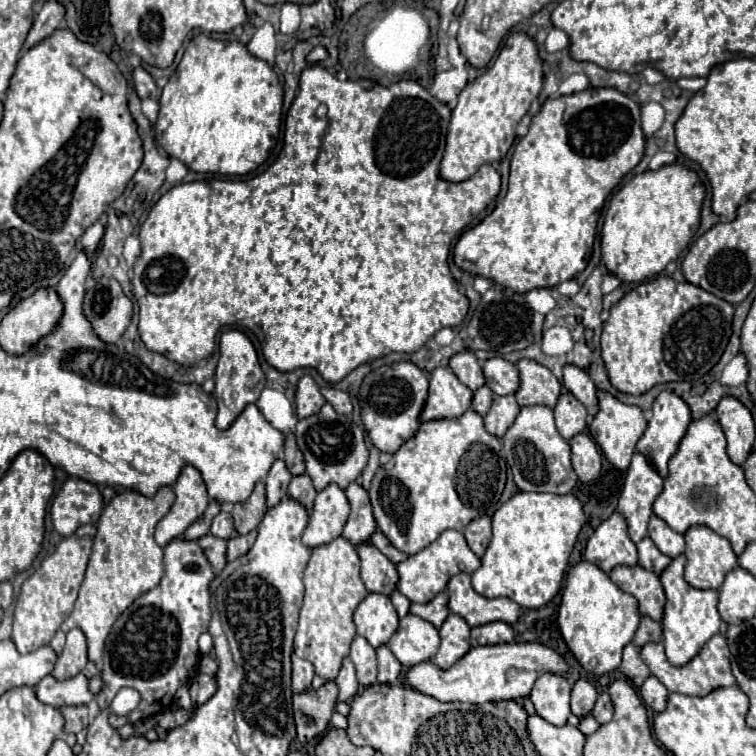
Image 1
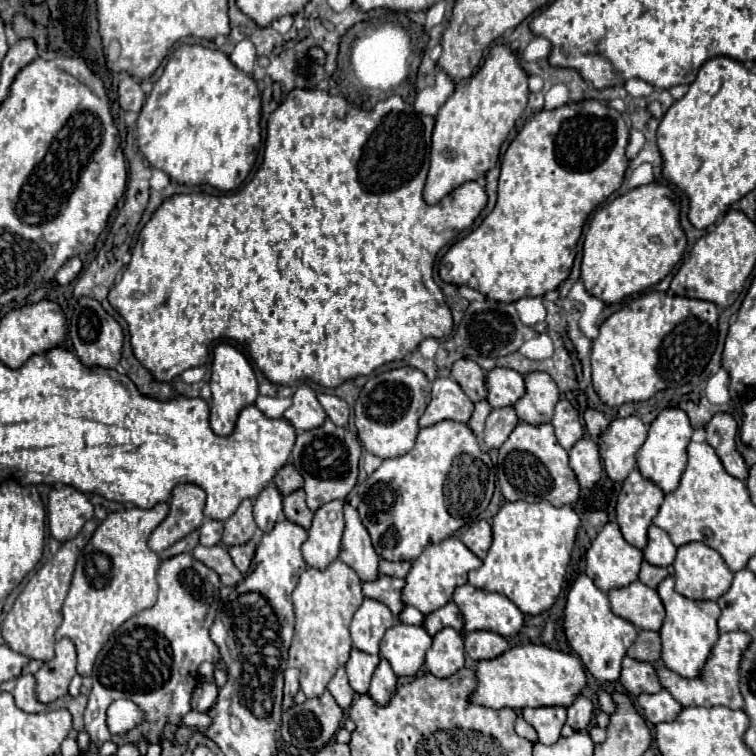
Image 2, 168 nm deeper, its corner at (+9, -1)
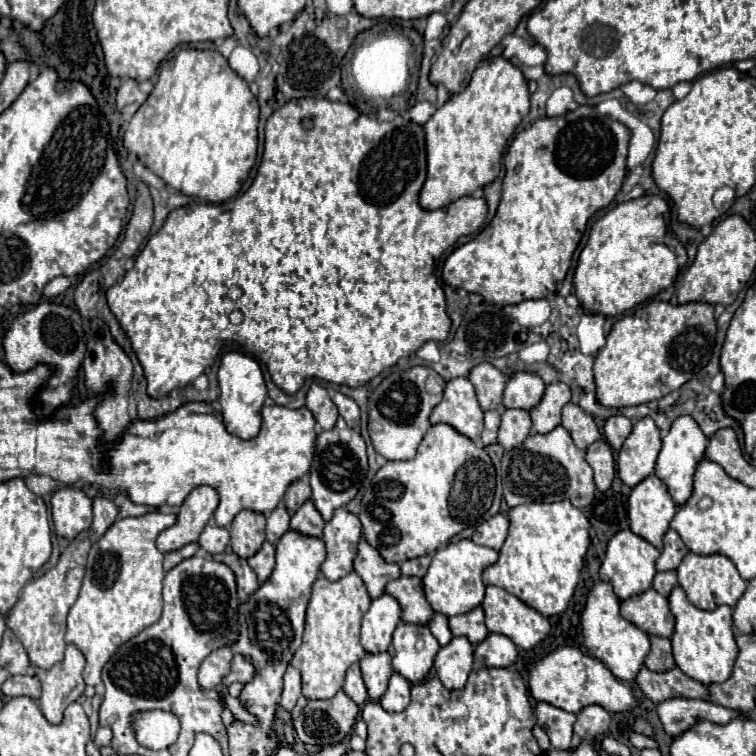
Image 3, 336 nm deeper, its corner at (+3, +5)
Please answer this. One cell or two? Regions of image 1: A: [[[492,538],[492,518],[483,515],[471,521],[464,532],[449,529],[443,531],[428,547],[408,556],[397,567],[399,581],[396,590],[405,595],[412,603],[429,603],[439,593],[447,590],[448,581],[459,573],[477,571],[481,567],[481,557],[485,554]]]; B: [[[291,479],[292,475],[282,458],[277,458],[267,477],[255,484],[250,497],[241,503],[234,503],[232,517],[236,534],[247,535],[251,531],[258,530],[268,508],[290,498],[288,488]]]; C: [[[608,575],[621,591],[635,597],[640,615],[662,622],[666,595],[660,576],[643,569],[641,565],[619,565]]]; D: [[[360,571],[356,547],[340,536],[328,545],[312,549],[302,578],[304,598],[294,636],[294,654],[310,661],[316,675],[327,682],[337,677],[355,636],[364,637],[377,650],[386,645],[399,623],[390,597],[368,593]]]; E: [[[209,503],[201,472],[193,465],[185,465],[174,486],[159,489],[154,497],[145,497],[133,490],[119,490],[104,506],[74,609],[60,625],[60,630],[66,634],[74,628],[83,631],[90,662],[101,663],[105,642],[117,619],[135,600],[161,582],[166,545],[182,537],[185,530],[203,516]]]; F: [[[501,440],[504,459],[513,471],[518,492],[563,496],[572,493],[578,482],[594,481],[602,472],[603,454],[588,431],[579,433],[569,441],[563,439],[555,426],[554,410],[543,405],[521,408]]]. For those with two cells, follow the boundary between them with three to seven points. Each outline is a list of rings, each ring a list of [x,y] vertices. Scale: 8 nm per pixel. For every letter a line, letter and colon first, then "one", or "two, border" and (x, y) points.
A: two, border (464, 532), (464, 539), (468, 547), (479, 558)
B: two, border (264, 480), (265, 494), (267, 508)
C: one
D: two, border (368, 593), (353, 613), (356, 635)
E: two, border (173, 487), (174, 501), (168, 511), (156, 523), (153, 531), (154, 540), (163, 548)
F: two, border (568, 441), (571, 451), (570, 462), (578, 481)

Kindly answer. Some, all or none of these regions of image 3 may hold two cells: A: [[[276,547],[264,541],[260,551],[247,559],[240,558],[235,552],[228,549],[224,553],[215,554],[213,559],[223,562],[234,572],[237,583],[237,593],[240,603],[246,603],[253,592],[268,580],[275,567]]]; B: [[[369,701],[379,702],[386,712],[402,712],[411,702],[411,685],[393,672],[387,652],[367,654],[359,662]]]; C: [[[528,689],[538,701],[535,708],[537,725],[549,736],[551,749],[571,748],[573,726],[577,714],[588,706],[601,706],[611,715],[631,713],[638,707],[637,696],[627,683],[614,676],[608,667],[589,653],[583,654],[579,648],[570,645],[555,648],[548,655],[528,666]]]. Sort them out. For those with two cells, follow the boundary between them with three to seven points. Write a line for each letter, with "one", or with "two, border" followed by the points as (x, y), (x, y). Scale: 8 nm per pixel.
A: two, border (247, 559), (247, 564), (261, 584)
B: two, border (393, 672), (388, 680), (387, 690), (379, 701)
C: two, border (538, 701), (547, 701), (576, 714)

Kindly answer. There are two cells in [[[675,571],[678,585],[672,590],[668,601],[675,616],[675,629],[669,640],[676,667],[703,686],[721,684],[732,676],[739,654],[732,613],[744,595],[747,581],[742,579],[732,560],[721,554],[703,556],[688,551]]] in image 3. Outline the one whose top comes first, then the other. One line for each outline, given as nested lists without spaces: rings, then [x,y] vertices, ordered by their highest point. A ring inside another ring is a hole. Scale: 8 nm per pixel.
[[[688,551],[680,567],[675,570],[678,585],[683,588],[688,601],[700,610],[715,610],[718,606],[726,605],[734,609],[738,600],[744,595],[747,581],[742,579],[732,560],[721,554],[703,556]]]
[[[680,585],[675,586],[668,601],[670,610],[675,616],[675,629],[669,640],[676,667],[686,676],[692,677],[692,680],[697,680],[706,687],[729,680],[739,654],[735,640],[737,632],[732,619],[733,608],[722,605],[715,610],[700,610],[688,601]]]

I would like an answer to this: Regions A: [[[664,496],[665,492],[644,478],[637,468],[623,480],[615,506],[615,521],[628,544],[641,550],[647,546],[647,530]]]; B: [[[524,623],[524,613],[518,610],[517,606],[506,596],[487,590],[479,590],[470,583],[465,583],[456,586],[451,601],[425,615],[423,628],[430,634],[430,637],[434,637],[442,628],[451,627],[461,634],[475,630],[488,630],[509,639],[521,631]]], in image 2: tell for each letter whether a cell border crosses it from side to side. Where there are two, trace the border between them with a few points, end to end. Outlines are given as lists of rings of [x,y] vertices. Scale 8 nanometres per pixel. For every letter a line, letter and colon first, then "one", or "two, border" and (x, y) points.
A: one
B: two, border (451, 601), (459, 609), (463, 622), (463, 632)

